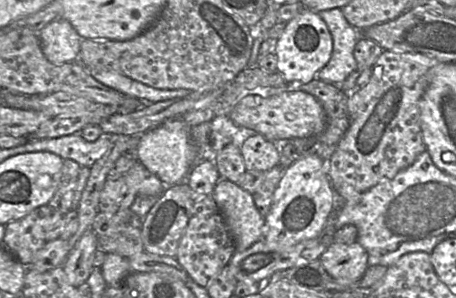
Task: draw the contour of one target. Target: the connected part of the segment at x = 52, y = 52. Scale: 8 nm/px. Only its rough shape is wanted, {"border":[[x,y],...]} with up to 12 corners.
{"border":[[65,19],[38,34],[43,54],[54,65],[75,61],[82,38]]}

